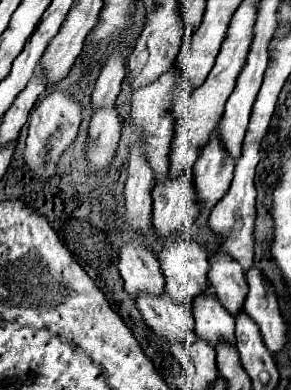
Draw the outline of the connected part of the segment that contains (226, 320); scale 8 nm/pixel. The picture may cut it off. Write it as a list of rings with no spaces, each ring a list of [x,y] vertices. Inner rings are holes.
[[[211,289],[201,291],[197,299],[193,299],[193,315],[195,315],[195,333],[203,339],[209,339],[211,345],[217,343],[217,339],[229,339],[235,341],[233,329],[235,319],[221,307],[219,299]]]

